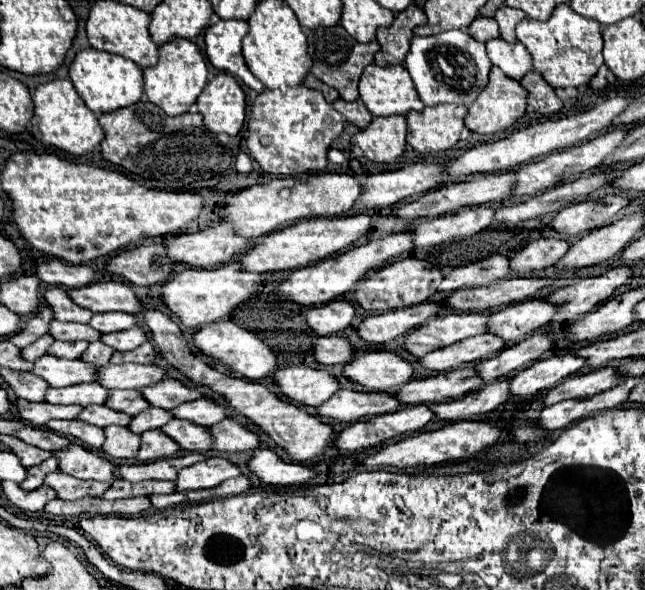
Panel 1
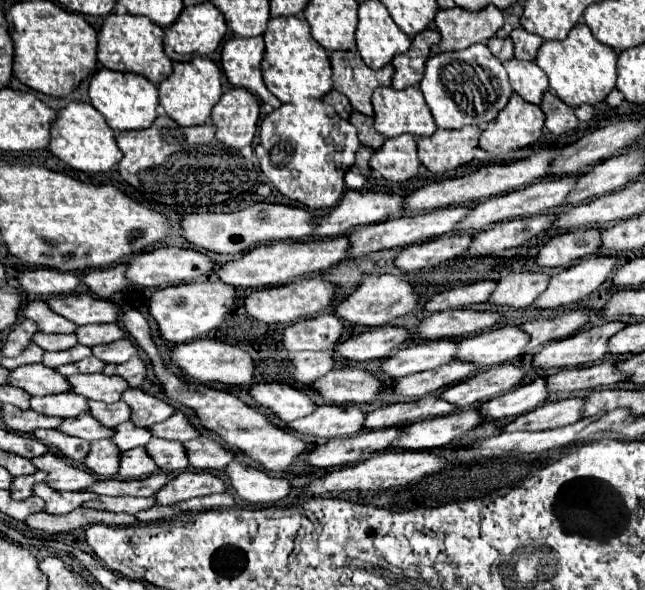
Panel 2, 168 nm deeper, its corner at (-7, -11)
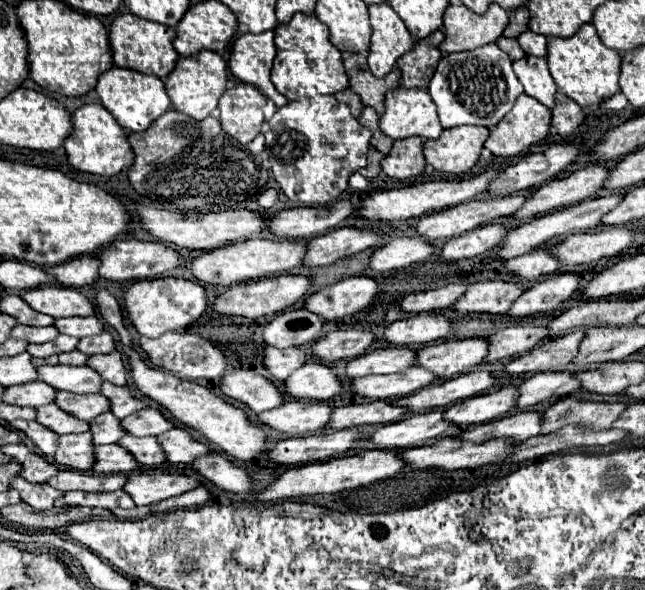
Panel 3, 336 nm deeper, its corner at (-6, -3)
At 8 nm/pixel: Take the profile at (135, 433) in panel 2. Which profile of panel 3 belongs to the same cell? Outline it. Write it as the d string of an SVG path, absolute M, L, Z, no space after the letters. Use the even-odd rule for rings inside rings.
M104 412L102 416L90 420L90 432L92 432L94 446L116 444L126 434L124 428L120 426L120 420L114 418L112 412Z

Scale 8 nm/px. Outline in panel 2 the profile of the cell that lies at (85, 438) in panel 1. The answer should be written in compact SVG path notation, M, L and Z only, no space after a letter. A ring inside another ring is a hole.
M35 430L35 438L41 440L45 446L57 448L63 456L77 460L81 464L87 458L87 452L91 446L87 440L79 440L75 436L67 436L67 434L57 432L57 430Z

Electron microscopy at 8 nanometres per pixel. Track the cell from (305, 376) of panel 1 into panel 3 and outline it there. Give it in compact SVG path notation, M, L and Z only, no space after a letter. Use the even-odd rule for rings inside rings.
M246 370L224 374L220 380L220 390L224 396L240 402L242 406L250 408L256 414L272 410L282 404L282 394L270 380L258 374L250 374Z

